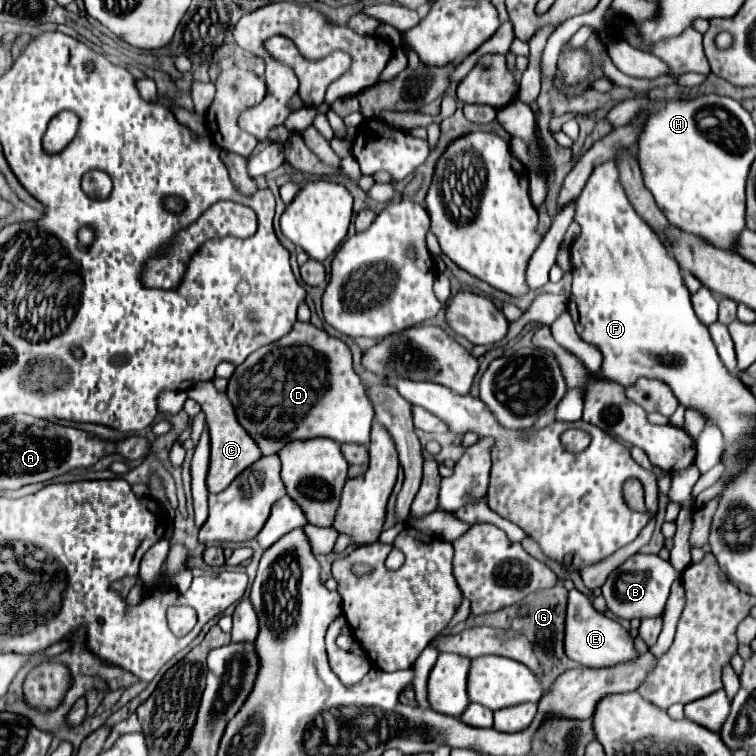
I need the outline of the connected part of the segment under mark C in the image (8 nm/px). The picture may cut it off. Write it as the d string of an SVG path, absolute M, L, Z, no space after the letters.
M212 381L196 383L192 389L188 389L188 397L200 403L202 411L206 413L206 425L210 433L210 467L208 467L206 485L208 485L209 493L218 494L224 491L246 467L256 463L262 457L262 453L256 441L252 441L252 437L248 437L248 433L244 433L244 427L236 421L236 413L226 393L216 391Z

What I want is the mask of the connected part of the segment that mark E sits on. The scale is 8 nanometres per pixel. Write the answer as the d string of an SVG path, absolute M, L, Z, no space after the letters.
M572 589L568 593L568 609L566 609L566 629L564 629L564 651L568 657L584 667L612 667L624 661L636 659L636 649L632 643L632 637L628 631L614 619L606 617L604 613L598 613L592 607L592 601L580 593L578 589Z

